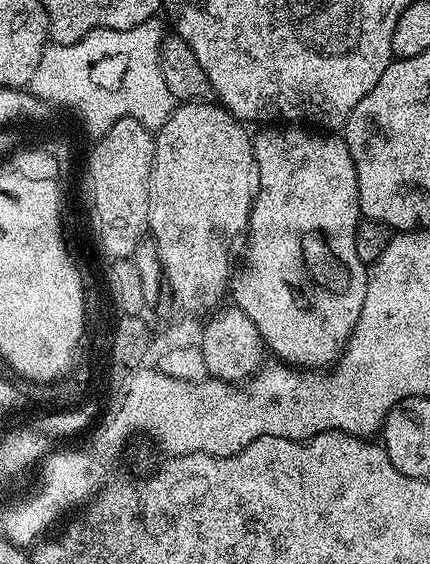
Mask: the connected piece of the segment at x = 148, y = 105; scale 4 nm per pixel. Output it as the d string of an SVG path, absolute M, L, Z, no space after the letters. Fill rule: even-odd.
M159 20L142 22L128 30L94 30L73 44L48 45L41 56L41 64L33 72L29 90L32 94L47 102L70 102L83 111L87 124L94 131L113 128L117 120L136 118L146 130L157 132L169 120L173 109L173 99L165 85L165 76L161 76L159 49L165 37L165 29Z

